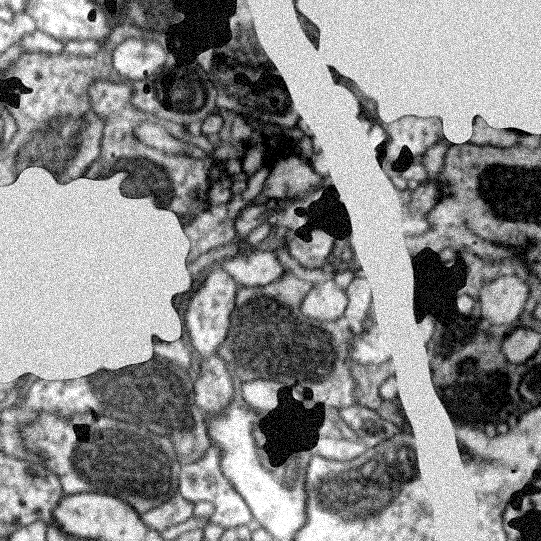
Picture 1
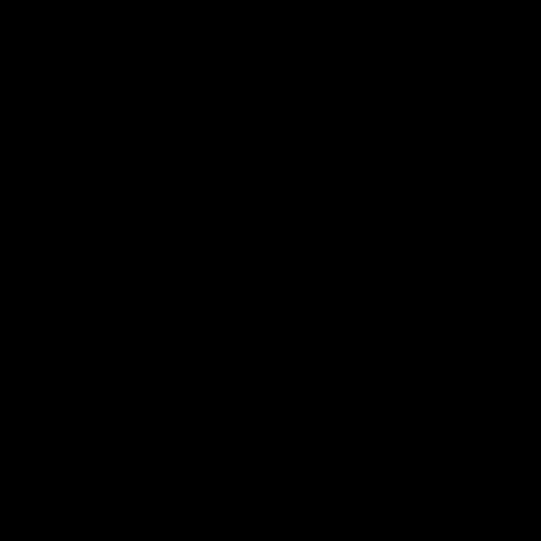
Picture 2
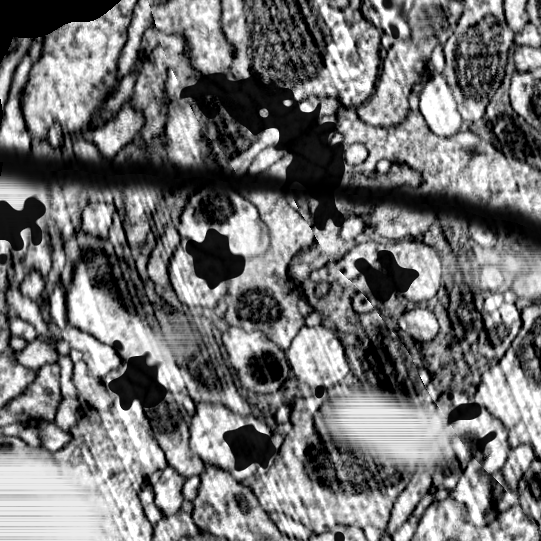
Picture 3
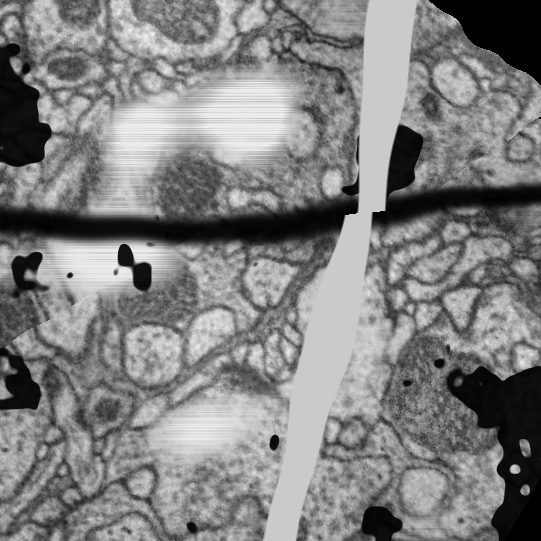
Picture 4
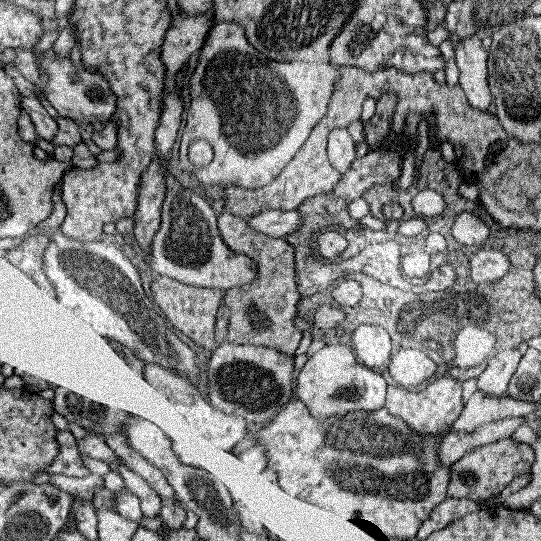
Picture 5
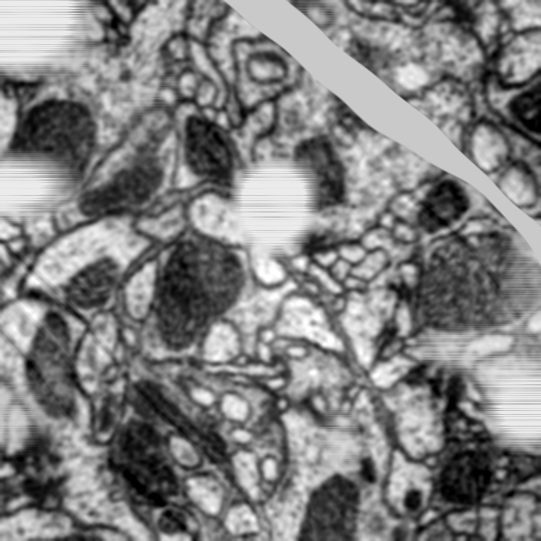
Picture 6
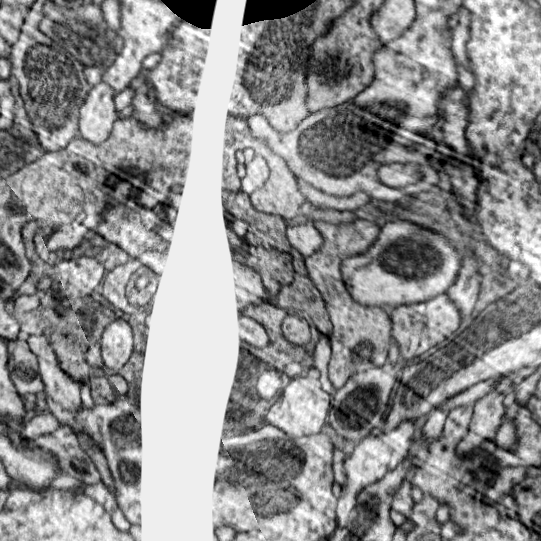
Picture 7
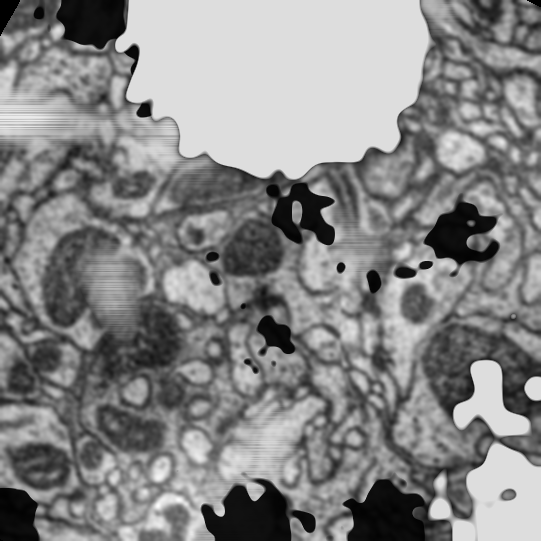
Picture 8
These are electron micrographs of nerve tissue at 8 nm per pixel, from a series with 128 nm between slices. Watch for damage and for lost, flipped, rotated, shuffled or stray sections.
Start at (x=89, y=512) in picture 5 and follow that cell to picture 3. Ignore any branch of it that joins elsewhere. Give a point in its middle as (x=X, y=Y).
(x=52, y=439)

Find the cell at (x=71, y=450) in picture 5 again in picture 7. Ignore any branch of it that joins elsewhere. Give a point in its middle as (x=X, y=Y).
(x=532, y=446)

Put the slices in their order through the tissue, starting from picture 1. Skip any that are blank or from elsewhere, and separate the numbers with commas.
1, 6, 4, 8, 3, 7, 5

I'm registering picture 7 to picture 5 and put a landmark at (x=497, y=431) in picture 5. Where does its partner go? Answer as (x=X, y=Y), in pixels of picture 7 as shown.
(x=50, y=415)

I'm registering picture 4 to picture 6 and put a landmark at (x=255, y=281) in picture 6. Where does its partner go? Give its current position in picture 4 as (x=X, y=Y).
(x=207, y=299)

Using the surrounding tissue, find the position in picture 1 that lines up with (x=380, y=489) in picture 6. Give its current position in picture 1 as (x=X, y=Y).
(x=494, y=148)

